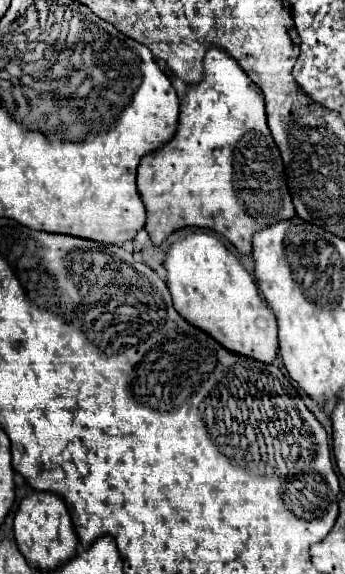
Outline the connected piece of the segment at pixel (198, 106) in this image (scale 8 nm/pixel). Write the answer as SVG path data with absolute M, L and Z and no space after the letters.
M210 48L206 52L204 80L198 86L188 86L188 94L180 106L176 138L140 162L138 194L148 214L146 232L156 246L160 246L176 230L210 228L228 238L240 254L250 256L252 236L260 232L260 228L270 226L272 222L282 222L282 218L296 216L284 176L284 164L266 126L262 92L224 50Z

